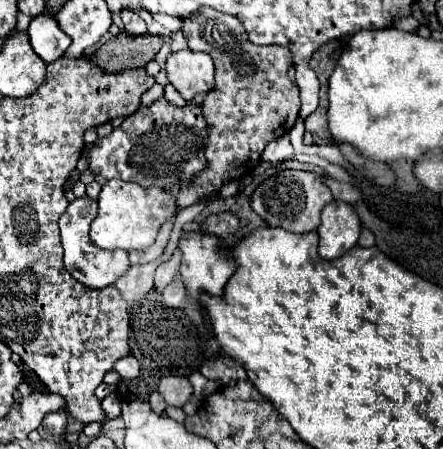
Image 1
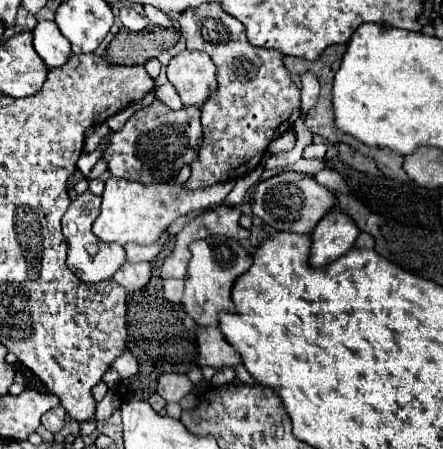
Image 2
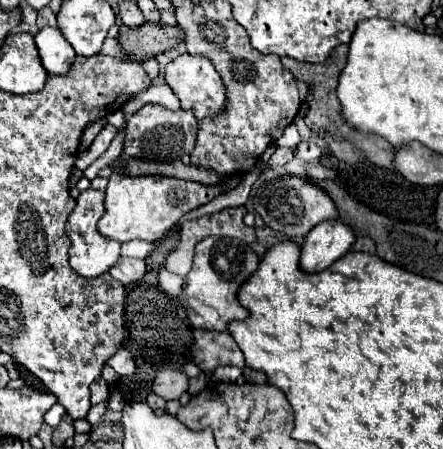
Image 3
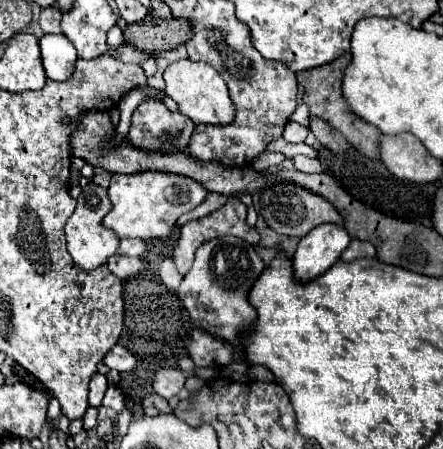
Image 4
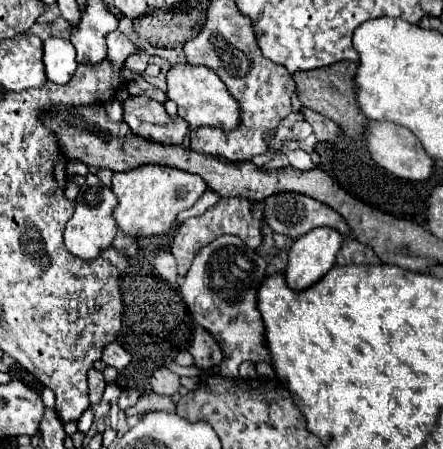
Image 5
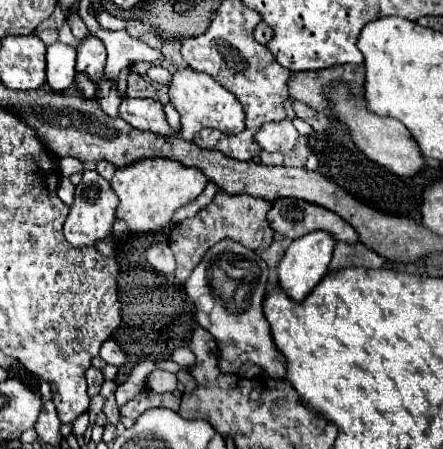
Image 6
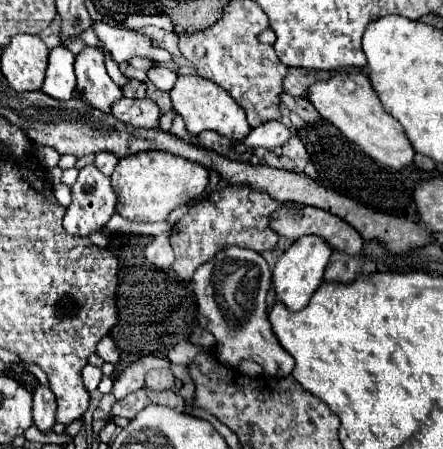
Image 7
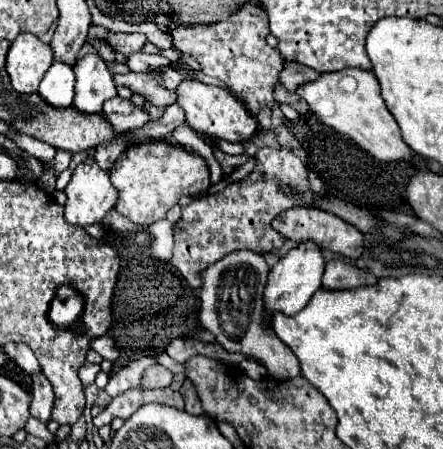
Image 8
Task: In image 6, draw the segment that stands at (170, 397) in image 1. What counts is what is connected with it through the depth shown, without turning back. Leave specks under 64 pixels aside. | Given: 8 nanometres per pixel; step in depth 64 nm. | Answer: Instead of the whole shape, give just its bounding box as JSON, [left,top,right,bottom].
[148,370,178,394]

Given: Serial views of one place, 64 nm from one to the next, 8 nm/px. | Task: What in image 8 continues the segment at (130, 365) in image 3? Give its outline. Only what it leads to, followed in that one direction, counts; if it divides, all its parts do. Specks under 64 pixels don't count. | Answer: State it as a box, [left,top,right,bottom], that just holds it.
[92,336,118,362]

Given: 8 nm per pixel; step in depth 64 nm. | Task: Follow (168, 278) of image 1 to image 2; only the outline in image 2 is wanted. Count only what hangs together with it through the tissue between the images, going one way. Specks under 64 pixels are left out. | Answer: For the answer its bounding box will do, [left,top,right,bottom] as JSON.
[160,240,194,278]

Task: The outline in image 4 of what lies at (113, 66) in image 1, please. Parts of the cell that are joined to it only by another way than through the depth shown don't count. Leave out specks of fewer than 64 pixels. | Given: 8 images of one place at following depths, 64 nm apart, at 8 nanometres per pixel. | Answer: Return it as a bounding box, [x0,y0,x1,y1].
[124,18,192,54]

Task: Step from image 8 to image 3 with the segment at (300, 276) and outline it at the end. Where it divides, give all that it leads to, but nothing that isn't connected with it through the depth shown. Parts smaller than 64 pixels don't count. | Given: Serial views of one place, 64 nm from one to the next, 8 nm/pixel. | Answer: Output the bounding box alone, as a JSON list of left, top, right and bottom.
[300,218,354,272]

